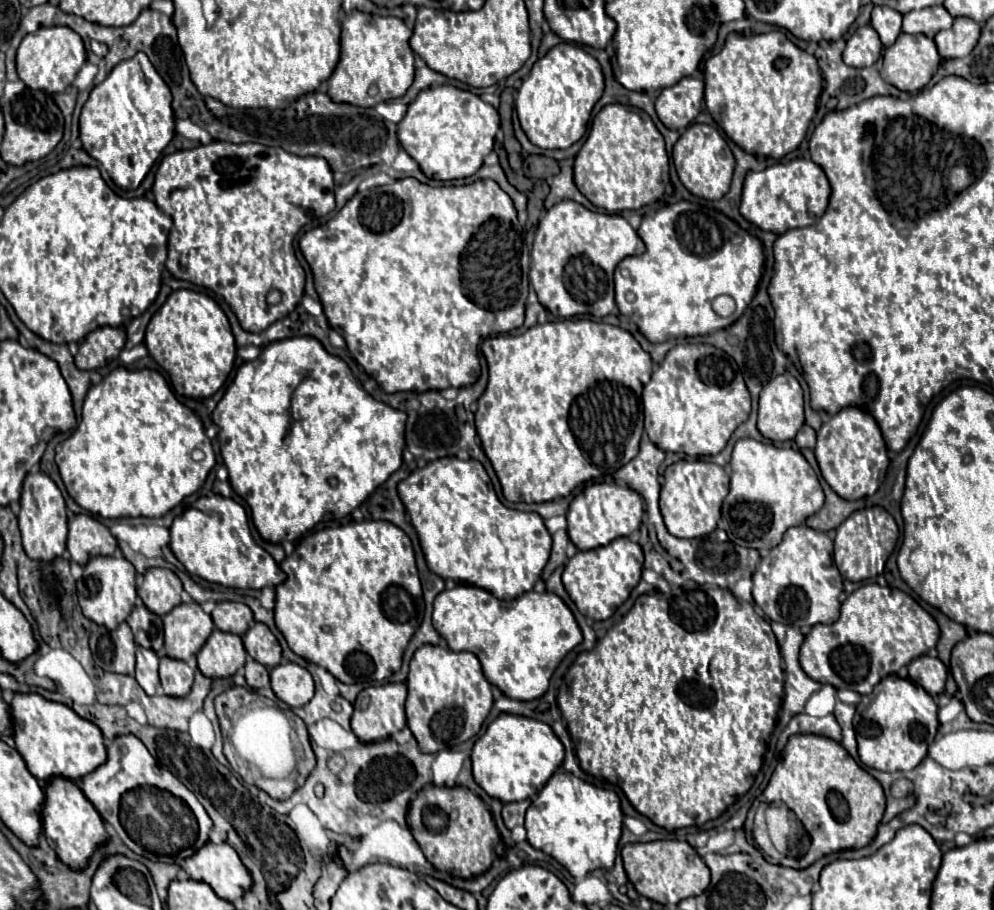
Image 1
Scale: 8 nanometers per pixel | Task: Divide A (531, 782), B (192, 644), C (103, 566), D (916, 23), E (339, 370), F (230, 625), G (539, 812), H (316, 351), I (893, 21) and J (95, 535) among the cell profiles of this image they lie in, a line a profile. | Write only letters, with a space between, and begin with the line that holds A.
A
B
C
D
E H
F
G
I
J

